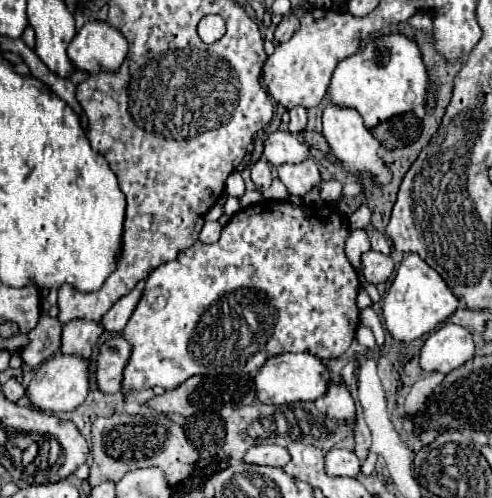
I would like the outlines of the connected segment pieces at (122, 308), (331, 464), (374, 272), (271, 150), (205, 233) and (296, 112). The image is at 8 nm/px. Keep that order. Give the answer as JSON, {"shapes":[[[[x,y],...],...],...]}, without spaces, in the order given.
{"shapes":[[[[146,280],[138,282],[130,294],[120,298],[100,320],[102,328],[108,332],[122,332],[126,328],[126,322],[130,320],[130,314],[134,312],[134,306],[138,306],[138,298],[142,296],[142,290],[146,286]]],[[[330,450],[326,454],[326,472],[330,476],[356,478],[360,472],[360,460],[350,450]]],[[[370,250],[362,256],[362,264],[364,264],[364,278],[368,284],[386,282],[394,272],[392,258],[384,256],[380,252],[374,252],[374,250]]],[[[276,130],[264,140],[264,156],[270,164],[292,164],[292,162],[302,162],[308,156],[308,148],[290,132]]],[[[206,222],[204,228],[202,228],[202,232],[200,232],[200,242],[204,242],[204,244],[218,242],[220,230],[222,230],[222,226],[218,222]]],[[[298,106],[298,108],[292,108],[290,110],[290,132],[292,134],[300,134],[304,128],[306,128],[306,122],[308,122],[308,114],[306,114],[306,108]]]]}

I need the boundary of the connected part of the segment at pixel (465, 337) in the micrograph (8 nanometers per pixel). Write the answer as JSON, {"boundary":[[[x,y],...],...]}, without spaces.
{"boundary":[[[444,322],[424,342],[420,350],[420,366],[430,372],[448,374],[474,356],[474,342],[466,328]]]}

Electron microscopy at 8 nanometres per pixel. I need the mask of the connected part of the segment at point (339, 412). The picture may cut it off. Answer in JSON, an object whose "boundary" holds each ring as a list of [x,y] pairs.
{"boundary":[[[328,384],[324,396],[316,400],[316,408],[338,420],[352,420],[356,416],[356,402],[352,398],[350,386],[346,384]]]}

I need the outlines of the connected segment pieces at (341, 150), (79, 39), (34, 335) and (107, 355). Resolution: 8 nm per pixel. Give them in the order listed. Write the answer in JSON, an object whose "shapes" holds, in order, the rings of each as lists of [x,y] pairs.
{"shapes":[[[[328,102],[326,108],[324,108],[324,114],[322,114],[322,122],[324,122],[322,134],[326,136],[332,152],[336,154],[336,158],[344,164],[344,168],[348,172],[352,172],[352,174],[368,172],[372,176],[372,180],[378,182],[378,184],[390,182],[392,176],[390,176],[388,168],[384,166],[384,162],[378,156],[380,142],[370,134],[370,130],[364,126],[360,114],[354,108],[344,108],[344,106],[336,106],[336,104]]],[[[86,22],[68,46],[68,58],[78,70],[116,72],[128,54],[126,36],[108,22]]],[[[44,314],[34,330],[28,334],[30,344],[26,350],[22,350],[22,360],[30,368],[38,368],[44,360],[54,356],[60,350],[62,344],[62,324],[58,318],[52,318]]],[[[116,336],[102,344],[96,360],[96,378],[98,388],[102,392],[116,394],[122,390],[122,374],[128,360],[130,360],[130,342],[126,342],[126,338]]]]}

